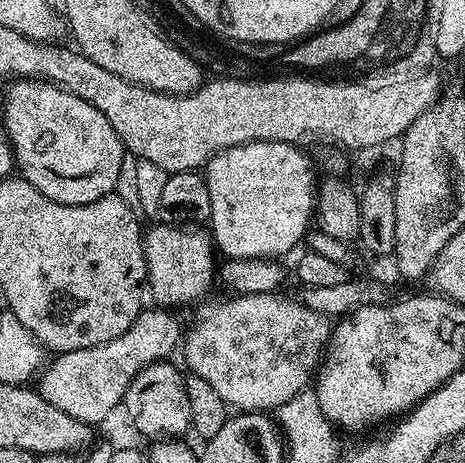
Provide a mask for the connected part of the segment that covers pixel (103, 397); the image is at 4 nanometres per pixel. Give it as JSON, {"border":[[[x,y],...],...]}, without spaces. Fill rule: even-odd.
{"border":[[[145,308],[134,324],[118,336],[118,340],[56,354],[53,362],[51,359],[39,375],[39,394],[54,404],[54,408],[74,416],[74,420],[89,424],[106,421],[123,403],[126,388],[130,388],[134,376],[138,376],[142,368],[171,359],[175,350],[177,353],[182,342],[182,330],[180,334],[180,322],[172,314],[175,313],[168,308]]]}

